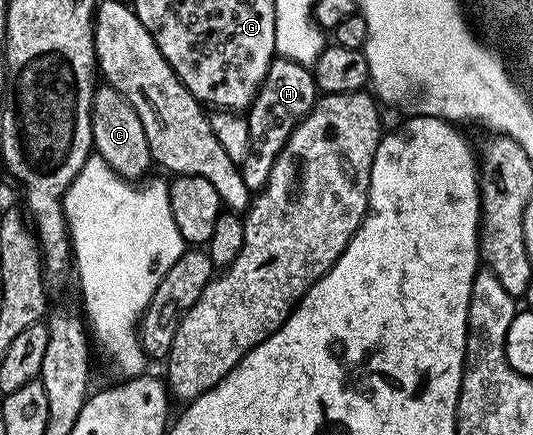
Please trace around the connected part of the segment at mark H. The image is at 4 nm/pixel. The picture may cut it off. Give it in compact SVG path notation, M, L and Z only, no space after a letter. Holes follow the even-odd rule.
M275 58L270 62L270 68L258 88L254 101L250 103L245 113L250 127L250 153L244 163L240 165L244 186L248 186L251 194L261 192L268 182L268 174L276 162L282 147L288 142L292 130L314 109L314 101L320 93L314 82L313 71L305 64L298 64L295 60ZM282 128L282 132L274 132Z

